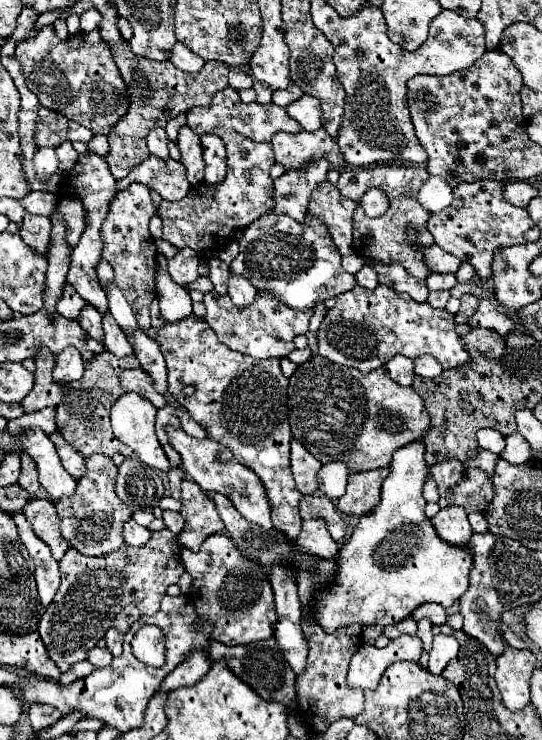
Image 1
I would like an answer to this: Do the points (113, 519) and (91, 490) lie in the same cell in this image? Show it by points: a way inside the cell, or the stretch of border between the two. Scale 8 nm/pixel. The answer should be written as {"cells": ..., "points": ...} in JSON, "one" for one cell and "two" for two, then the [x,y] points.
{"cells":"one","points":[[109,515]]}

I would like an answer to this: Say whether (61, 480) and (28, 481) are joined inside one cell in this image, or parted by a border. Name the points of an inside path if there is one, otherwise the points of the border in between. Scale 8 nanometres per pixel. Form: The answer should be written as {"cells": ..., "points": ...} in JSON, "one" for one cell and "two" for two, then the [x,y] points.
{"cells":"two","points":[[21,453],[28,454],[35,461],[40,487]]}

